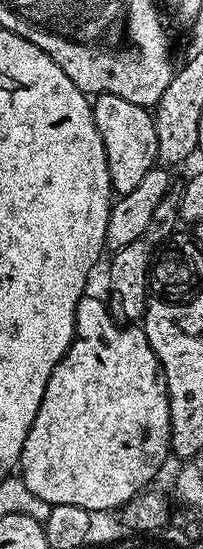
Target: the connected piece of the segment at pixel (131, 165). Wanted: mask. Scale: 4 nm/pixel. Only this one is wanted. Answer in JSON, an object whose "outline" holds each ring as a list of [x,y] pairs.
{"outline":[[[109,93],[99,94],[92,101],[92,114],[98,135],[102,135],[113,194],[134,191],[134,187],[158,165],[158,135],[153,114],[145,106],[122,99],[122,95]]]}

